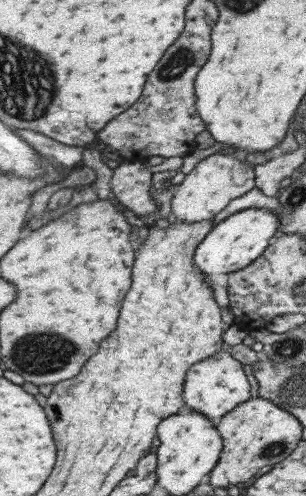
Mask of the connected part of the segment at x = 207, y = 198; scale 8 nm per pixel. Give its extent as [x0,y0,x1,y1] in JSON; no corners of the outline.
[171,153,255,223]

